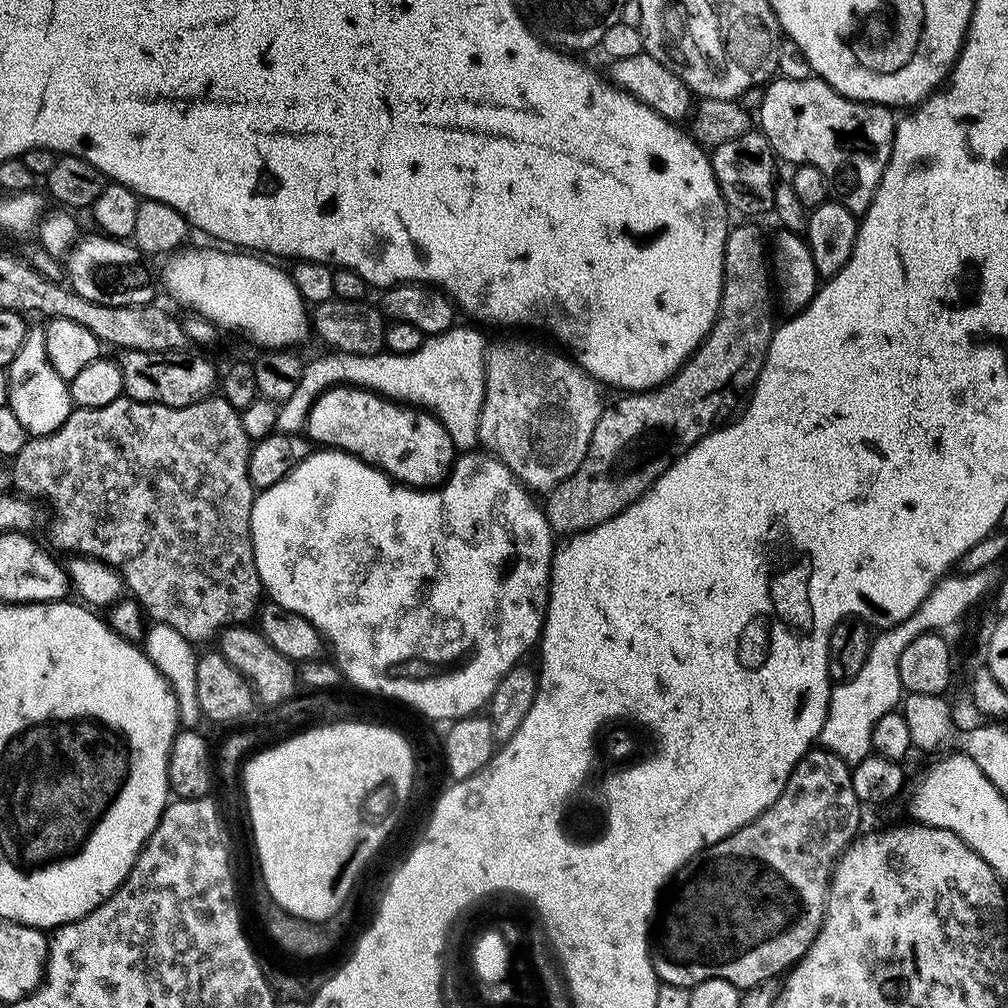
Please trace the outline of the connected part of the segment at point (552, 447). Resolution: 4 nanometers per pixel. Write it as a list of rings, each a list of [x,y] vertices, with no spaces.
[[[496,340],[487,345],[484,358],[486,390],[478,422],[480,444],[485,453],[502,461],[525,488],[536,494],[551,492],[567,476],[574,474],[574,470],[578,470],[602,411],[601,385],[571,355],[552,348],[536,340]]]

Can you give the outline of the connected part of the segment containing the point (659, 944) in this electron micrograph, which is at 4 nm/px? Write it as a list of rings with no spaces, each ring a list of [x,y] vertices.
[[[813,747],[796,763],[780,796],[767,810],[752,819],[746,826],[739,828],[737,832],[730,833],[725,840],[719,840],[718,843],[712,844],[697,856],[692,857],[676,873],[674,877],[676,889],[672,889],[672,886],[663,889],[662,899],[659,901],[658,911],[654,916],[654,935],[650,940],[652,965],[656,971],[656,979],[661,984],[673,984],[689,990],[707,980],[725,980],[733,984],[735,988],[743,990],[753,988],[756,984],[764,984],[767,980],[776,980],[781,974],[787,973],[793,964],[804,957],[806,950],[810,950],[824,921],[824,911],[828,901],[828,882],[832,878],[832,870],[840,855],[856,839],[861,828],[862,805],[858,794],[854,794],[852,768],[846,762],[842,762],[842,758],[838,758],[838,754],[829,752],[827,748]]]

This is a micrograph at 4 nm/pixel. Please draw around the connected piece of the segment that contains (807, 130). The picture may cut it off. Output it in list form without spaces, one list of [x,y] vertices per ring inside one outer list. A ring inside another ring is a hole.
[[[776,78],[764,88],[764,97],[758,111],[758,128],[764,133],[764,136],[770,142],[773,153],[781,161],[789,160],[789,165],[809,164],[810,166],[818,166],[818,170],[822,170],[822,174],[826,174],[829,189],[834,193],[835,199],[845,204],[849,210],[857,214],[867,212],[870,202],[874,202],[874,194],[878,190],[878,186],[882,182],[882,174],[886,170],[886,166],[890,163],[890,154],[892,153],[892,143],[894,142],[894,134],[896,133],[897,117],[894,115],[893,109],[884,107],[883,104],[866,104],[863,100],[851,100],[836,92],[824,80],[819,78],[811,78],[812,80],[780,80]]]

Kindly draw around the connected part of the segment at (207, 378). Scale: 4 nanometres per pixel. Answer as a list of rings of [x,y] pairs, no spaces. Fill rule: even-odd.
[[[121,351],[118,363],[122,370],[123,395],[129,400],[185,408],[213,395],[218,384],[218,368],[204,356],[188,356],[183,352]]]

